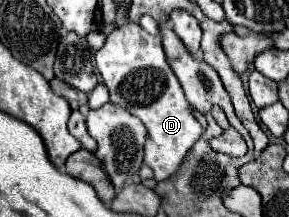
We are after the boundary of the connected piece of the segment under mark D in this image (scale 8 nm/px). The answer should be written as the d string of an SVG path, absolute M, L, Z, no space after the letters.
M134 22L116 28L96 52L96 66L110 90L110 102L138 116L148 128L144 162L154 170L156 180L170 178L182 164L186 152L200 138L202 126L192 114L178 78L166 62L162 38L152 36Z

